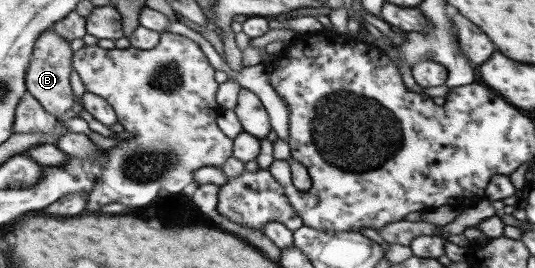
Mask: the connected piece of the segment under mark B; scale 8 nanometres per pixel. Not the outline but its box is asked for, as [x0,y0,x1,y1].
[24,27,74,119]

